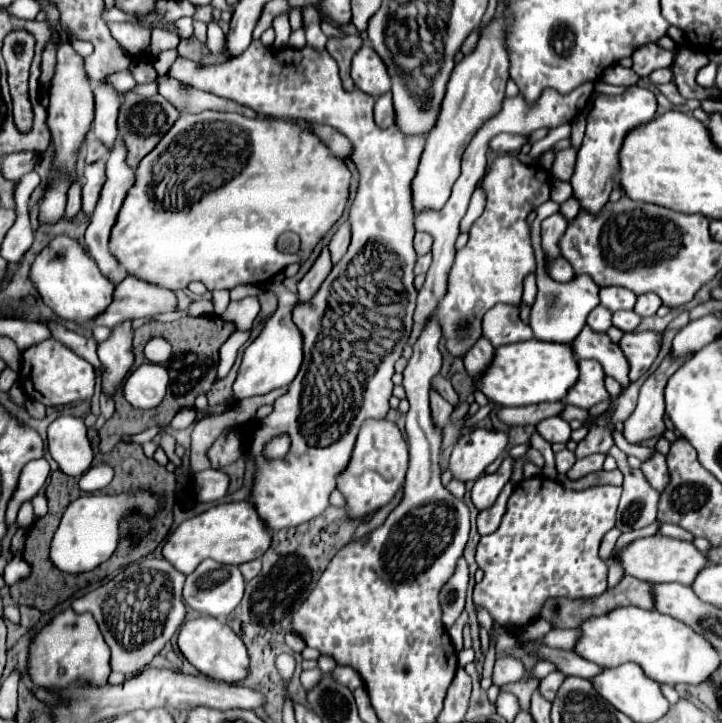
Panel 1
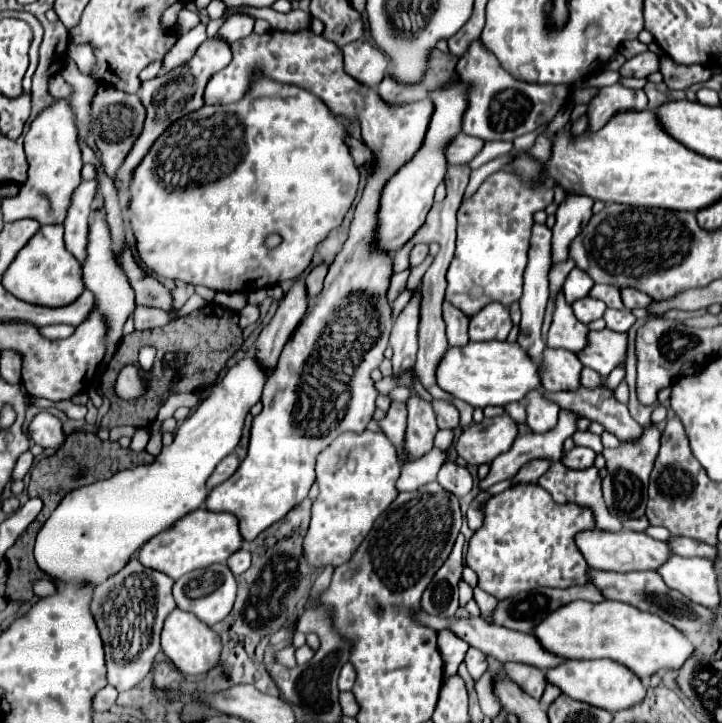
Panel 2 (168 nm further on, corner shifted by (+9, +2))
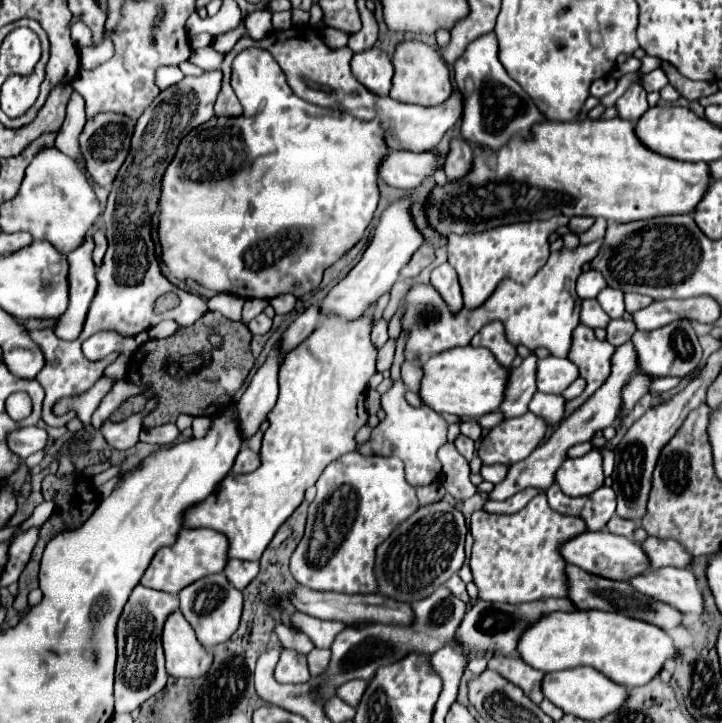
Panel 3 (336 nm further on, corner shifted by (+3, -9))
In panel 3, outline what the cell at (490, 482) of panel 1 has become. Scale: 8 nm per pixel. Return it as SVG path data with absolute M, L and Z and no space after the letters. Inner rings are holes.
M627 342L627 344L617 346L615 348L615 356L611 358L611 374L609 374L607 382L603 384L603 388L597 388L597 392L581 408L577 408L561 426L557 426L557 430L553 432L553 436L545 444L541 444L539 448L535 448L531 452L531 456L527 456L521 462L511 464L507 478L501 484L495 486L495 490L489 494L489 500L507 500L513 494L521 492L523 488L539 488L539 490L545 492L553 484L555 470L565 462L567 450L571 446L575 446L579 442L587 442L587 440L591 440L591 436L597 430L603 430L607 426L613 426L613 422L619 418L619 408L623 404L621 390L629 382L629 378L633 374L637 374L637 372L639 372L639 364L637 364L637 356L635 356L633 342Z

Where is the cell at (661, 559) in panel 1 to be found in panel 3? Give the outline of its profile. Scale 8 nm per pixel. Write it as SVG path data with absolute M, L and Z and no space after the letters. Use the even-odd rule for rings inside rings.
M587 530L587 532L571 538L569 542L565 542L559 552L567 564L575 564L591 574L597 574L603 578L613 578L613 580L629 580L631 576L637 576L639 572L651 568L643 548L637 542L611 534L607 530L599 530L599 532Z

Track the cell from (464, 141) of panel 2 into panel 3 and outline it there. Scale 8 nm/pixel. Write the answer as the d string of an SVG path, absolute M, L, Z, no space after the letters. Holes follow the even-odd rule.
M391 150L387 160L379 168L379 178L395 188L415 188L425 178L433 176L439 166L443 166L443 156L433 156L431 152L403 152Z

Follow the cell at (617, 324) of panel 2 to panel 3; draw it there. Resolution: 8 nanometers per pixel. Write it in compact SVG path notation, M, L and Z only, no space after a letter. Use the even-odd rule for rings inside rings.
M625 318L611 320L607 324L607 342L613 344L613 346L621 346L627 340L631 340L631 336L633 336L635 330L637 328L635 328L635 322L633 320L625 320Z

